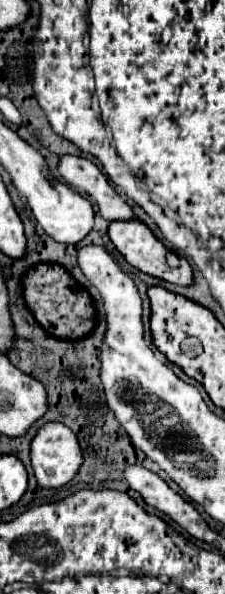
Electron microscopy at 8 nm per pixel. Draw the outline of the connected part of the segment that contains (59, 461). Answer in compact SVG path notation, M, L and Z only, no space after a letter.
M59 422L45 424L43 428L39 428L37 436L31 442L31 464L33 464L33 472L37 476L37 482L43 488L65 486L67 482L71 482L77 476L77 472L83 464L83 452L77 442L77 436L65 424L59 424Z

